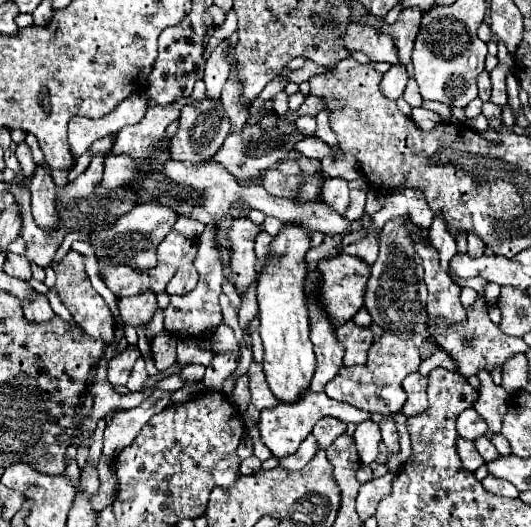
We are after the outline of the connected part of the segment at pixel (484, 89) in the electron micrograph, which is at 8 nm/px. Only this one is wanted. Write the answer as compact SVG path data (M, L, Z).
M481 73L479 79L477 79L477 85L479 85L479 99L481 99L481 101L489 101L489 95L491 95L489 73Z

